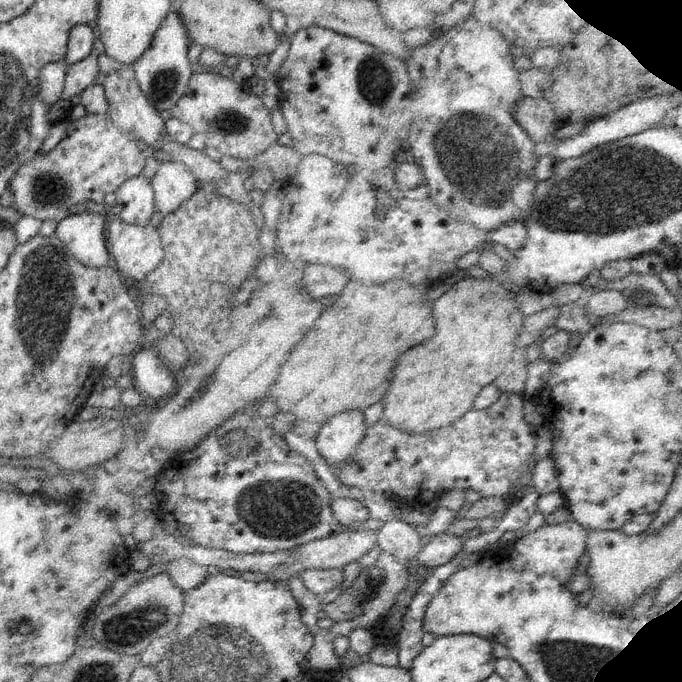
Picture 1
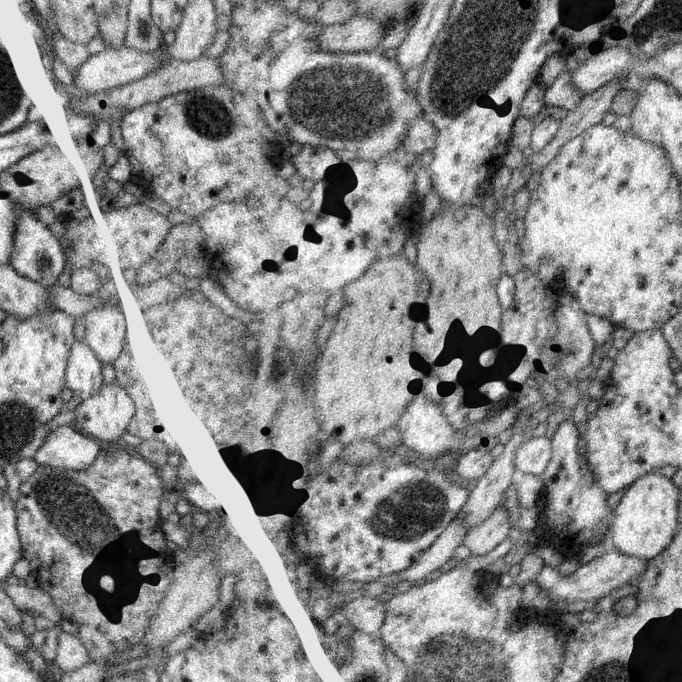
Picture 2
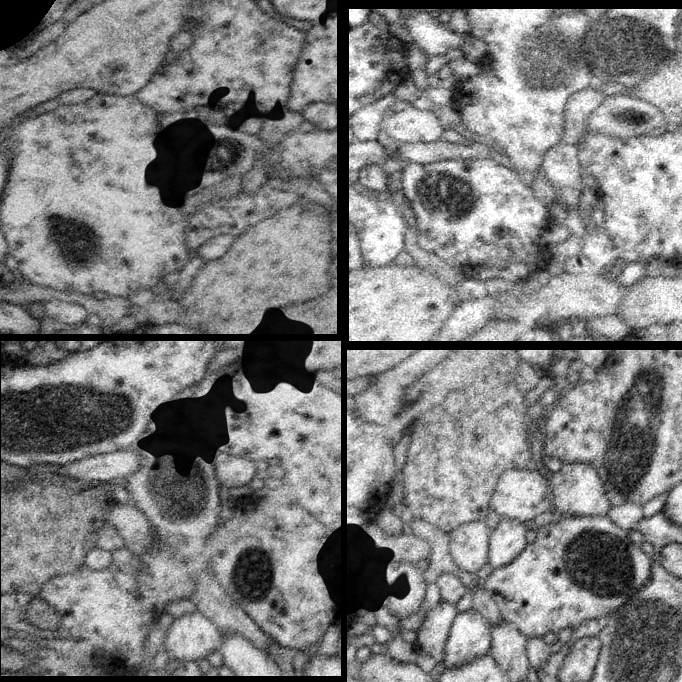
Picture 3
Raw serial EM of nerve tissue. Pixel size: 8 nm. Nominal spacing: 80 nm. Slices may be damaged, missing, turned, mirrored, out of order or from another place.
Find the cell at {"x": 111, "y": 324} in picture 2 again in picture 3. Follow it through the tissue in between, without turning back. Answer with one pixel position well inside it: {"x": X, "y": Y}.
{"x": 469, "y": 546}

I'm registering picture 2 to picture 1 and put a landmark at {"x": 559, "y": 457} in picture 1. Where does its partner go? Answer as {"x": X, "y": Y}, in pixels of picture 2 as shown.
{"x": 591, "y": 294}

